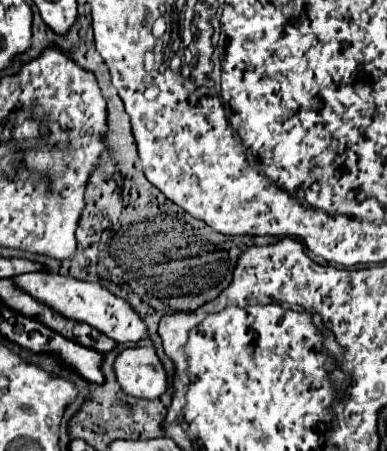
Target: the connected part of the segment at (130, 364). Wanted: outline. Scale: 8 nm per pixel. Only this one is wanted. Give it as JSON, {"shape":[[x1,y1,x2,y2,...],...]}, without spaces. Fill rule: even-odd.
{"shape":[[153,347,123,349,115,357,113,369,125,395,155,399,167,389,167,377]]}

